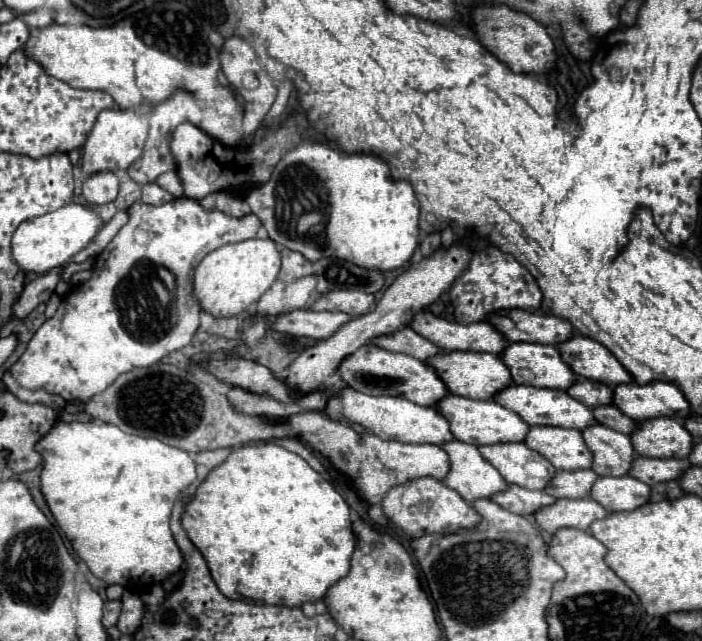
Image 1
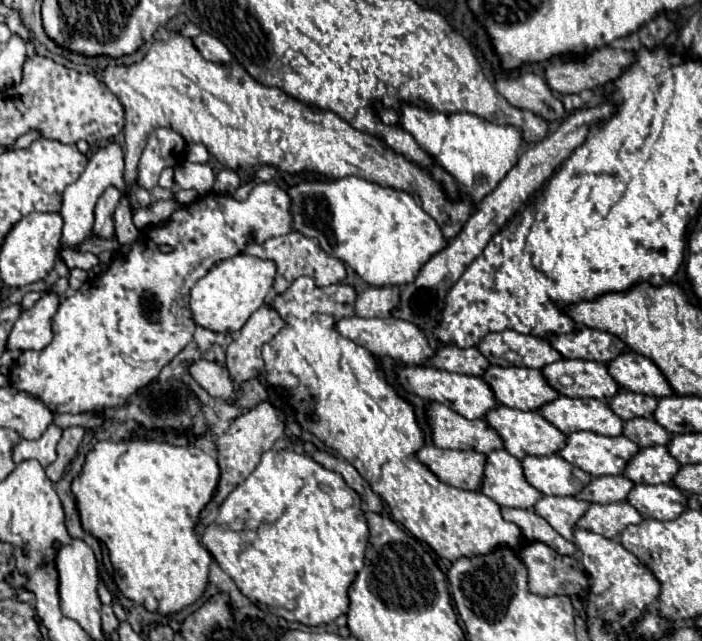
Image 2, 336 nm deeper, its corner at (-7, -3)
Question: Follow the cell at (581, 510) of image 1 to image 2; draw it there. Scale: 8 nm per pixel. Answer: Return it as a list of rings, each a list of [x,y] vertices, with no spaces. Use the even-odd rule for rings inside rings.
[[[629,502],[591,504],[591,508],[577,522],[577,528],[591,530],[605,538],[619,536],[629,524],[641,524],[643,516]]]

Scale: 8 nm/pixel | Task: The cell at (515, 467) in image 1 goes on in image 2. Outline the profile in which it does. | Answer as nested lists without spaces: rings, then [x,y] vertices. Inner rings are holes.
[[[559,454],[525,456],[521,464],[527,482],[545,496],[575,496],[591,482],[587,472],[569,464]]]

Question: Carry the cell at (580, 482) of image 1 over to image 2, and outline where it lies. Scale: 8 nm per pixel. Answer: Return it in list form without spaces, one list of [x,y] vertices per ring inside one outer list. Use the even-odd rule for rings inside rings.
[[[599,476],[593,478],[589,486],[585,486],[577,498],[587,500],[587,502],[597,502],[597,504],[611,504],[611,502],[621,502],[627,500],[631,488],[635,484],[625,478],[625,476]]]

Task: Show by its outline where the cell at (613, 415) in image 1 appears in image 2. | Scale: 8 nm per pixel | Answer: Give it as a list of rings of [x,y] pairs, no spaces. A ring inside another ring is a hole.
[[[633,418],[633,420],[627,420],[623,436],[633,440],[641,448],[669,444],[669,440],[671,440],[671,434],[665,432],[665,428],[661,428],[653,418]]]

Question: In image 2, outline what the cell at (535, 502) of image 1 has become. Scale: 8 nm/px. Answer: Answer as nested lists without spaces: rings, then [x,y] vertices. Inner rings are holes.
[[[543,496],[535,504],[535,512],[543,516],[563,538],[573,540],[575,524],[587,512],[589,506],[589,502],[577,500],[573,496]]]

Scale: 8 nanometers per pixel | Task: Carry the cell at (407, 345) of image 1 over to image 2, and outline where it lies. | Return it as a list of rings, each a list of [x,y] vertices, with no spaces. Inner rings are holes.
[[[449,344],[437,350],[437,354],[429,360],[429,366],[447,370],[447,372],[457,372],[457,374],[483,376],[491,364],[477,348],[463,350],[463,348],[457,348],[455,344]]]

